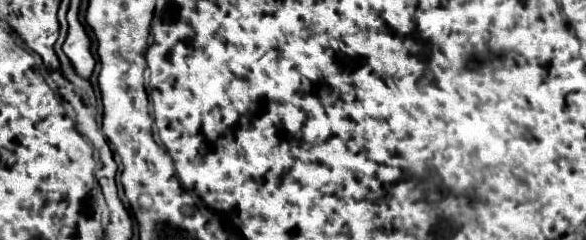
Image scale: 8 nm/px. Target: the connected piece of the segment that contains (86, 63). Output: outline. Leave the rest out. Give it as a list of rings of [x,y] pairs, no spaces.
[[[67,34],[66,42],[64,42],[64,52],[82,78],[90,78],[96,64],[90,52],[90,44],[92,40],[86,34]]]

